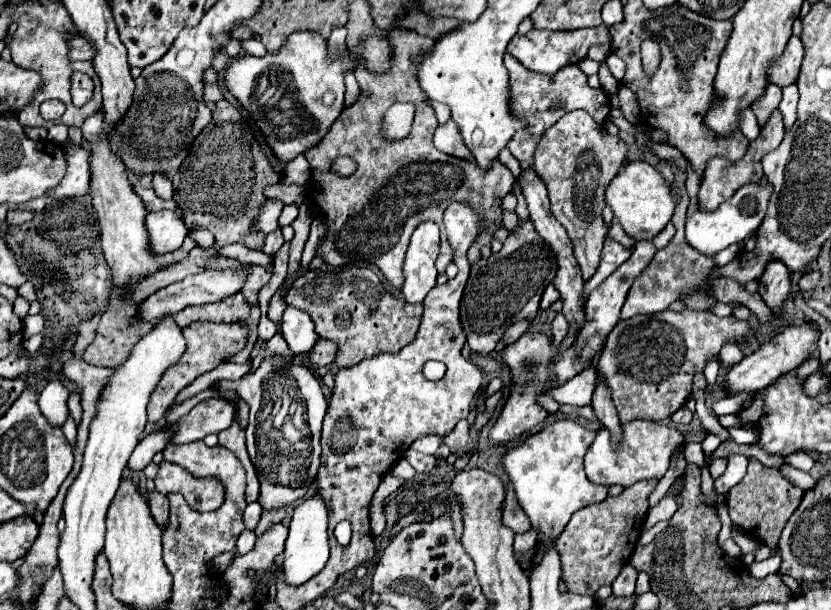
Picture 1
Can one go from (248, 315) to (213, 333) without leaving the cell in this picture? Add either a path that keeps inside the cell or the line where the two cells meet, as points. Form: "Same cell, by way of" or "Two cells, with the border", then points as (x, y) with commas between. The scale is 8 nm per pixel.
Two cells, with the border (181, 328), (191, 326), (193, 323), (243, 324), (247, 328), (245, 345), (235, 355), (226, 356), (223, 359), (223, 363)

